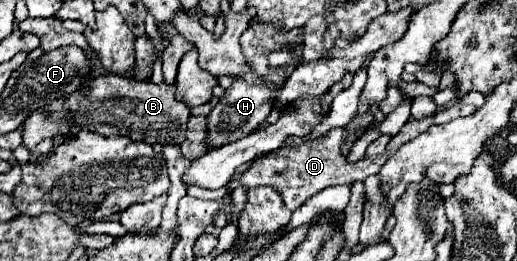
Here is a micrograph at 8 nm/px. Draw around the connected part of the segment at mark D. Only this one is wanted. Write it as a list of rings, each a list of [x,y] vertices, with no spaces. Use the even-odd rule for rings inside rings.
[[[469,93],[465,95],[463,99],[457,99],[457,103],[449,109],[439,109],[433,117],[427,117],[427,119],[411,119],[403,125],[403,129],[389,141],[387,149],[377,155],[377,157],[371,157],[371,159],[361,159],[357,163],[347,163],[343,153],[341,153],[341,147],[347,139],[347,129],[341,129],[341,127],[335,127],[331,129],[327,135],[323,137],[317,137],[317,139],[311,139],[311,141],[305,141],[301,145],[281,145],[279,149],[267,153],[267,155],[259,155],[255,161],[251,161],[249,169],[243,171],[243,173],[237,173],[225,187],[229,191],[237,189],[237,187],[259,187],[259,185],[269,185],[273,189],[279,189],[281,197],[283,197],[283,203],[287,205],[287,209],[295,211],[297,207],[301,207],[305,203],[305,199],[313,197],[315,193],[323,191],[325,187],[329,185],[341,185],[341,183],[349,183],[349,181],[363,181],[365,177],[369,175],[375,175],[379,171],[379,167],[407,141],[415,139],[417,135],[421,135],[423,131],[427,131],[431,127],[431,123],[445,123],[445,121],[451,121],[451,119],[457,119],[459,115],[471,115],[475,113],[477,107],[481,107],[481,101],[485,101],[485,95],[481,93]],[[291,191],[295,191],[295,195],[289,195]]]

